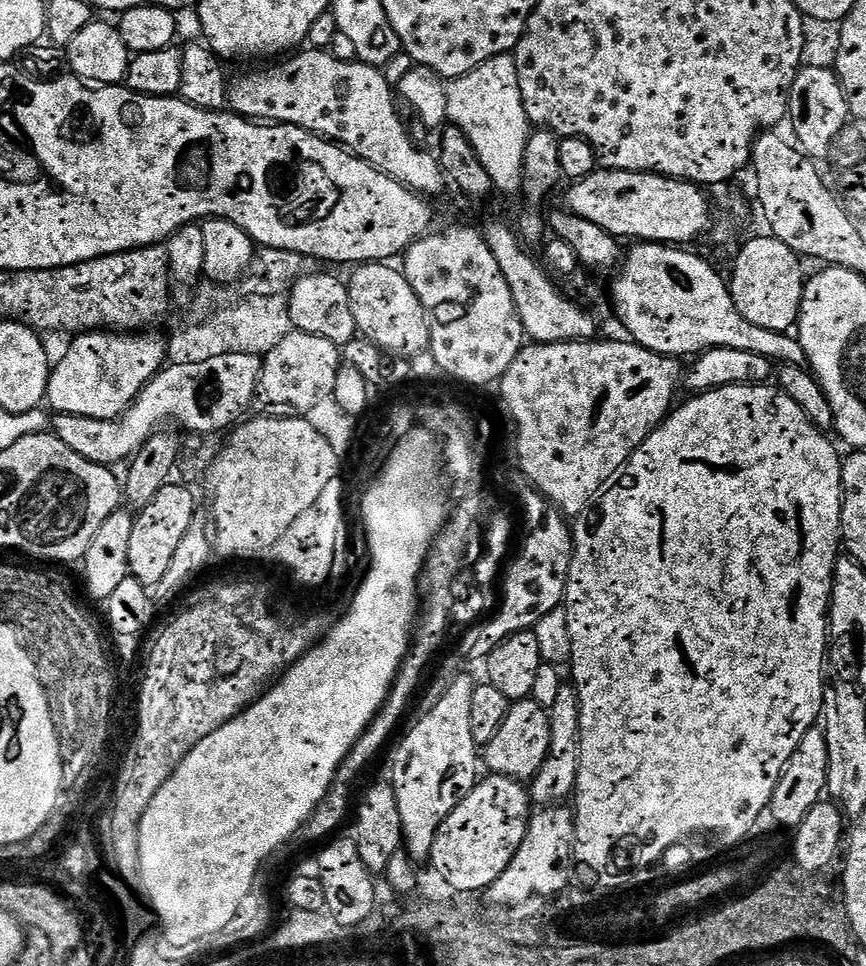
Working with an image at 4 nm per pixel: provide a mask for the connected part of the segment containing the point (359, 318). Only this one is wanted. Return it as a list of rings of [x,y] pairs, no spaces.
[[[373,262],[351,269],[352,277],[346,280],[350,310],[354,310],[357,333],[365,340],[373,340],[393,357],[411,358],[430,348],[432,326],[418,294],[414,294],[403,271],[399,267],[392,267],[396,266],[388,262]]]

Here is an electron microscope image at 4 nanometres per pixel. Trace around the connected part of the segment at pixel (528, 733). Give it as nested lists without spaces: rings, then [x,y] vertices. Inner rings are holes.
[[[532,699],[509,703],[506,722],[490,742],[483,745],[482,764],[494,776],[508,776],[511,780],[531,782],[540,772],[542,762],[550,750],[550,718],[548,709]]]

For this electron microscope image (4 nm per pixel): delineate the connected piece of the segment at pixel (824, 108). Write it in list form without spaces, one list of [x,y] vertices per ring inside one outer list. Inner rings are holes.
[[[805,65],[801,67],[800,73],[794,78],[792,93],[788,95],[788,115],[787,119],[792,120],[792,128],[796,131],[794,140],[806,156],[815,163],[822,164],[822,161],[829,161],[833,157],[834,145],[841,130],[850,120],[848,111],[848,98],[844,92],[844,87],[831,68],[814,68]]]

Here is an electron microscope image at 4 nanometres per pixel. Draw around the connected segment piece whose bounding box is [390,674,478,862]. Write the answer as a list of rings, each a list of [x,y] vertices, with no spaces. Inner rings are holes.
[[[465,674],[457,678],[438,704],[423,713],[420,721],[408,732],[408,737],[400,744],[396,757],[392,760],[392,777],[390,783],[398,798],[398,814],[401,818],[404,841],[402,848],[413,861],[427,861],[432,855],[434,838],[446,822],[446,818],[474,790],[478,783],[478,746],[474,742],[474,734],[470,734],[470,698],[474,698],[477,681]]]

